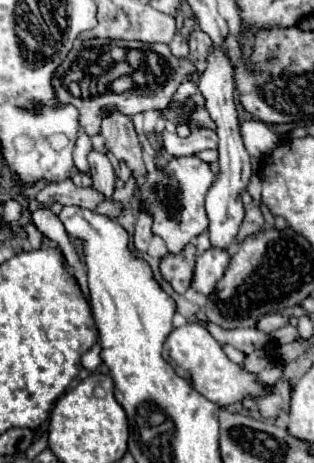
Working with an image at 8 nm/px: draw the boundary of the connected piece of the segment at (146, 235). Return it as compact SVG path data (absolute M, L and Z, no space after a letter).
M140 210L138 216L136 216L136 232L134 232L134 246L136 246L136 250L146 252L152 236L154 236L152 234L152 216L148 212Z

